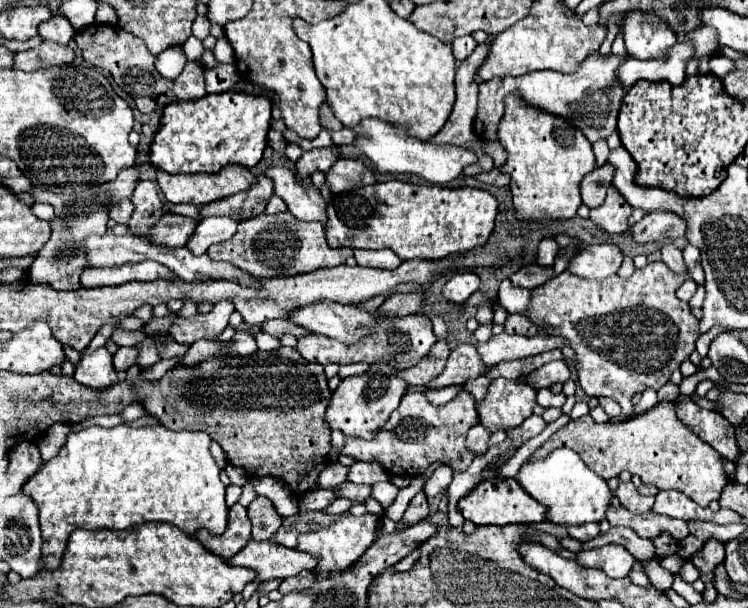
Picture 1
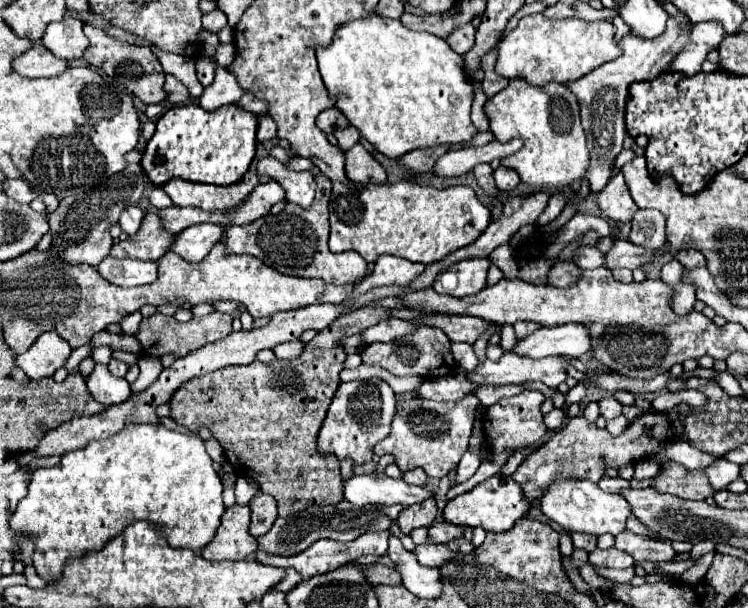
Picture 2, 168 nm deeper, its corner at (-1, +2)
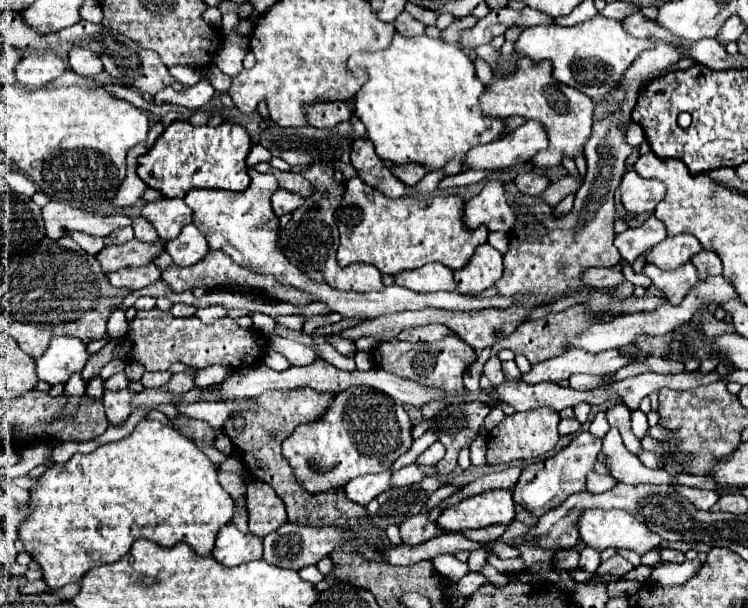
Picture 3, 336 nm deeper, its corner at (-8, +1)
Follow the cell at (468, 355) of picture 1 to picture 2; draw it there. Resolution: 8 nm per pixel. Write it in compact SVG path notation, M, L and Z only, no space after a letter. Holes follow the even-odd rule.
M503 353L499 361L481 361L473 371L467 371L467 379L477 385L505 385L541 381L551 389L557 389L565 379L565 357L527 359L515 353Z

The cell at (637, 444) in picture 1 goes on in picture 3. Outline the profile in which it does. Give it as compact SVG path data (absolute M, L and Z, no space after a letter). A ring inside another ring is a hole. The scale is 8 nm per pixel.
M582 432L578 434L564 450L560 450L556 456L544 460L544 462L536 462L530 464L522 470L522 476L514 488L514 500L524 506L532 516L542 516L548 510L560 506L570 494L576 492L584 492L586 490L586 474L594 468L596 456L600 452L600 440L590 436L590 432Z

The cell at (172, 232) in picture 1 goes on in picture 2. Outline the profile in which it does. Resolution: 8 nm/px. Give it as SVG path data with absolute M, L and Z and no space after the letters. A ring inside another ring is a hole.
M145 213L143 223L139 227L139 231L131 237L127 237L125 241L113 245L111 253L113 257L135 257L135 259L151 259L157 261L159 257L163 257L171 245L175 241L175 235L171 235L163 223L161 217L157 213Z

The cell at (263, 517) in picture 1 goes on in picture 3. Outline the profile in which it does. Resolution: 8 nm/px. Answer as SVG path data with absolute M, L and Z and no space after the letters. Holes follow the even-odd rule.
M250 476L246 482L248 482L246 494L248 528L254 536L264 538L266 534L278 530L286 522L286 510L272 486L254 476Z

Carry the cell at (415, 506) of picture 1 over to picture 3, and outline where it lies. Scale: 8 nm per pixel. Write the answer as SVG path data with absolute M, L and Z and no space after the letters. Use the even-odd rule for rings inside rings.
M420 512L418 516L412 516L410 520L404 520L404 524L400 526L400 538L402 538L402 544L408 544L408 546L416 546L416 544L422 544L434 536L440 536L442 530L428 520L428 514L426 512Z

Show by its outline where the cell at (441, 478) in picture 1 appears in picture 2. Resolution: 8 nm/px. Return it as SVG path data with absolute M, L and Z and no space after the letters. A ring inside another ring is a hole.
M413 469L413 471L403 473L403 479L405 479L407 483L411 483L411 485L425 485L429 477L427 477L427 473L425 473L423 469Z

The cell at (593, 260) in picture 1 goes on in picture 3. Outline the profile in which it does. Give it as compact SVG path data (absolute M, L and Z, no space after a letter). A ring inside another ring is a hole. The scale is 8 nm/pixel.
M678 234L674 238L666 238L656 244L648 254L646 262L656 264L662 270L676 270L678 266L692 260L702 250L702 244L694 240L692 234Z

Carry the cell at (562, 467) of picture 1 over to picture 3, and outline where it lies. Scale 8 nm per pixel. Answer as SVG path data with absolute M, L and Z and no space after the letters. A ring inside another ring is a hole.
M586 510L580 516L578 528L584 544L598 552L606 548L628 548L642 556L662 542L658 534L622 510Z

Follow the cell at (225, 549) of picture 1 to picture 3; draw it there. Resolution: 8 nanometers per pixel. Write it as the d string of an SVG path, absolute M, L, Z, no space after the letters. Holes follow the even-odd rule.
M226 524L216 538L212 556L226 566L238 566L244 562L260 560L262 540L252 534L242 534L234 524Z

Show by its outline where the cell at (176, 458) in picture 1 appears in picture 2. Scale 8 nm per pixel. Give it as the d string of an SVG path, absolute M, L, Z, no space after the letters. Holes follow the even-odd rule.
M129 423L123 431L103 441L89 441L83 449L65 453L61 457L61 463L55 467L35 469L29 483L29 493L19 501L9 525L13 531L27 531L33 537L33 565L37 569L37 575L51 583L61 577L65 561L69 557L79 557L87 551L101 549L109 539L113 539L127 525L139 519L165 525L167 543L173 547L189 547L193 551L205 547L213 541L221 525L221 515L225 513L221 493L221 479L213 469L213 461L205 451L205 443L199 435L171 431L161 423Z

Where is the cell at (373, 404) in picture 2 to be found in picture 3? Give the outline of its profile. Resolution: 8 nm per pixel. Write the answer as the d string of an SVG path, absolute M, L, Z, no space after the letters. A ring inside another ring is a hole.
M340 392L326 412L310 424L300 424L282 442L282 456L292 466L298 484L310 492L342 488L356 476L390 470L394 460L412 446L412 424L408 412L394 404L384 392Z

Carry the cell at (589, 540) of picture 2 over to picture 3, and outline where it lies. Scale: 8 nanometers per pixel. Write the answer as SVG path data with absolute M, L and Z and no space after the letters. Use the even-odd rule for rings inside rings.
M584 548L582 552L580 552L580 568L584 570L584 572L596 572L596 568L598 568L598 564L600 564L600 554L596 552L596 550L592 550L592 548Z

